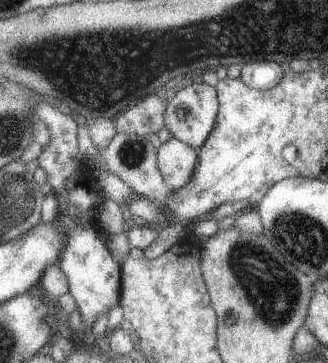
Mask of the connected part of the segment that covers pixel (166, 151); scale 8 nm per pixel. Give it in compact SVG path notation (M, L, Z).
M175 136L159 150L159 164L168 185L178 191L191 184L200 167L200 150Z

